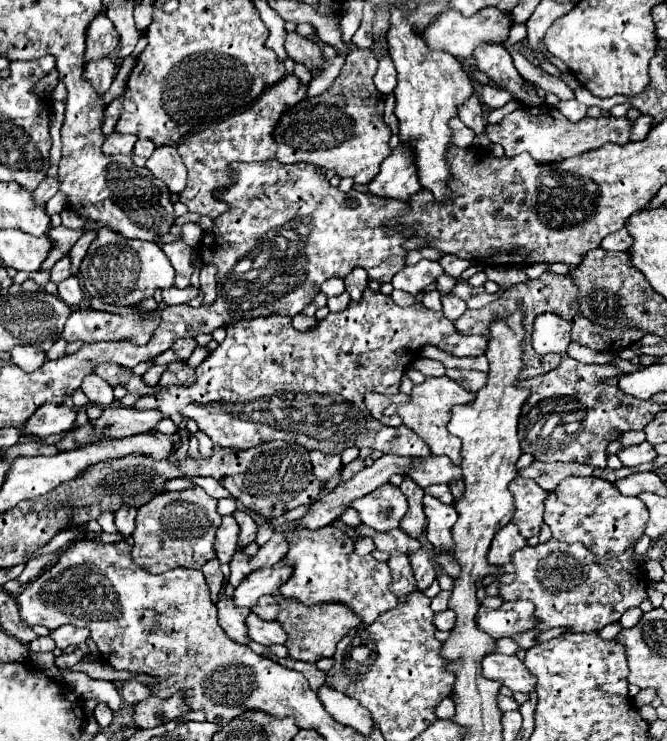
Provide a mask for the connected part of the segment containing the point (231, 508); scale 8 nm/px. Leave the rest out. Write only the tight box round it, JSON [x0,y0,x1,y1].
[217,496,237,516]

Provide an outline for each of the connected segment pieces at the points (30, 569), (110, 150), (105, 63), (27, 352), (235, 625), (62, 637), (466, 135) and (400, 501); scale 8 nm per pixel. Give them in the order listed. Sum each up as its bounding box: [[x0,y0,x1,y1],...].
[[17,554,55,586],[101,134,137,156],[85,58,117,94],[11,346,45,372],[215,594,249,644],[51,626,89,650],[449,118,475,148],[351,484,407,532]]

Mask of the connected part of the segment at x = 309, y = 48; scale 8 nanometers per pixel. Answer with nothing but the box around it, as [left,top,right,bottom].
[285,32,323,68]

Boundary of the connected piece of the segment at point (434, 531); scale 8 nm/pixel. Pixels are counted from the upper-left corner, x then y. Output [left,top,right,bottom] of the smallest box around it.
[423,494,459,556]

